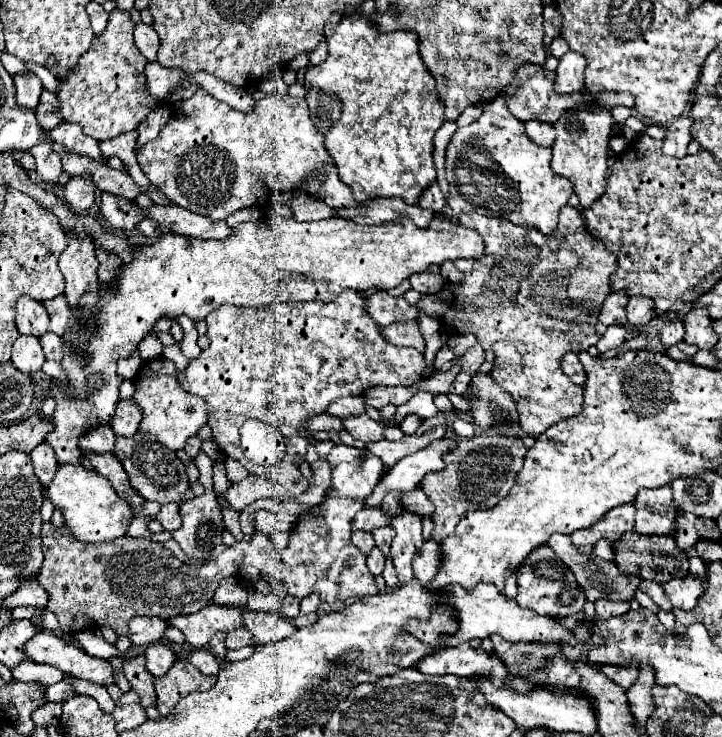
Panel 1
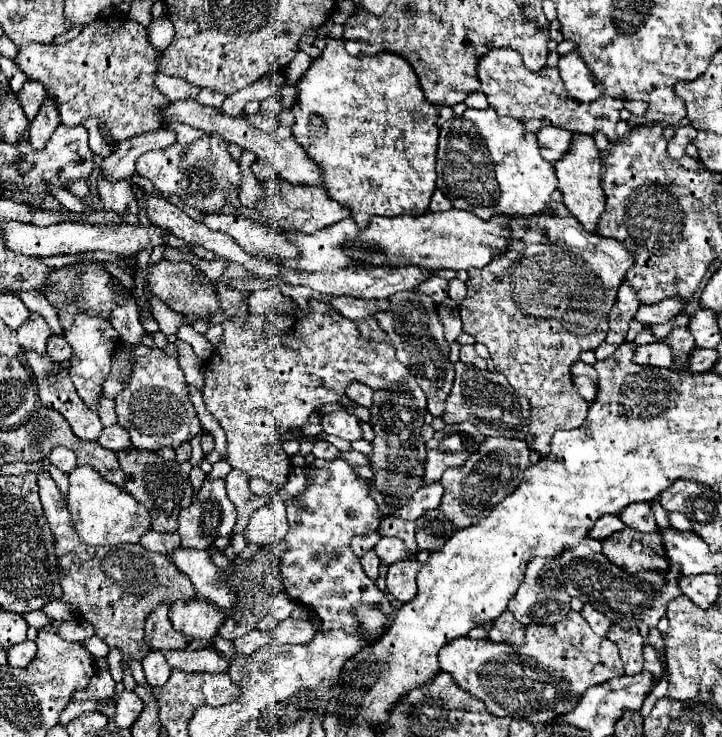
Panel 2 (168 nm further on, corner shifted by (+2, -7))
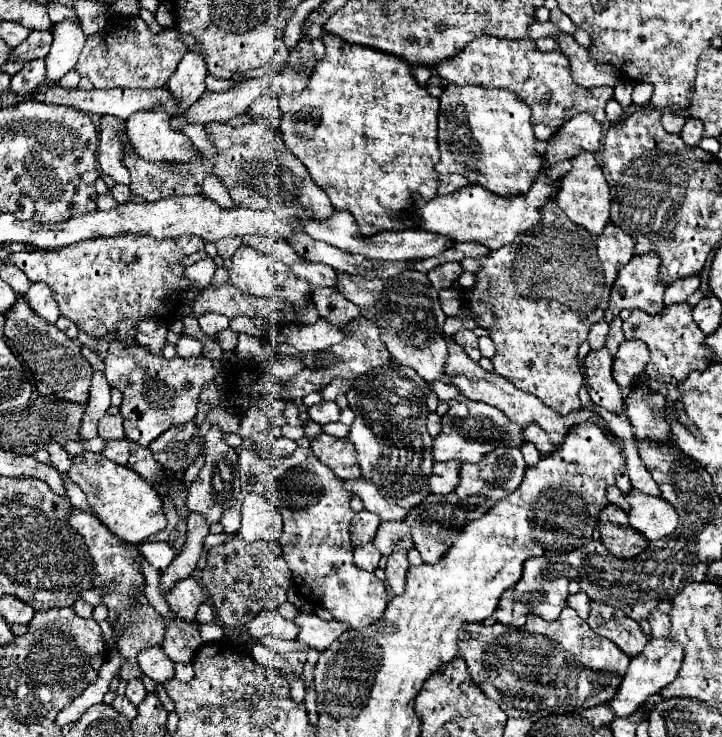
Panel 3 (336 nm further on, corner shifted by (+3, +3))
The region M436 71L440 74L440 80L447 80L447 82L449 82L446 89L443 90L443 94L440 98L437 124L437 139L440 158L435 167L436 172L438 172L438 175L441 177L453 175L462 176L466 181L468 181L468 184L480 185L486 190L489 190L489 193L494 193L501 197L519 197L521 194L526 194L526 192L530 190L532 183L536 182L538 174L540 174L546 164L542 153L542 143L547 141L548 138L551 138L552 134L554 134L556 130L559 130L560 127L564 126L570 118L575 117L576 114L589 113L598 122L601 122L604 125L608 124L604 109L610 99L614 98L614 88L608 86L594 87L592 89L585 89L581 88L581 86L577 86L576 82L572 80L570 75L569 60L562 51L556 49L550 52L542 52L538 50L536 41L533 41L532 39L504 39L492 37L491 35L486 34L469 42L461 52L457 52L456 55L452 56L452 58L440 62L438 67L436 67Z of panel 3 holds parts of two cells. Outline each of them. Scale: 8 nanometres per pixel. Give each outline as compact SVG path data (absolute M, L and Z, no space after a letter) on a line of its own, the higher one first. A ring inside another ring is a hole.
M483 35L466 45L461 52L438 64L436 71L440 80L458 86L477 85L493 87L502 85L518 93L531 109L531 124L537 140L544 143L576 114L589 113L598 122L607 123L606 104L614 98L614 88L581 88L572 80L569 60L561 50L550 52L538 50L532 39L504 39Z
M448 83L440 98L437 139L440 158L435 170L439 176L462 176L468 184L480 185L489 193L501 197L526 194L546 164L542 153L543 144L534 135L530 106L525 104L517 92L505 89L502 85L458 86Z

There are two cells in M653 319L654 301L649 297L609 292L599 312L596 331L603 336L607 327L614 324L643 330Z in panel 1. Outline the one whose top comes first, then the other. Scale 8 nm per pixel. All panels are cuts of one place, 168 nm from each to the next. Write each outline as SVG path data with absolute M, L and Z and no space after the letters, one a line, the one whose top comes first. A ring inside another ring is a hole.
M609 292L599 312L596 331L603 336L607 327L617 324L629 327L626 317L628 296L625 292Z
M628 296L626 317L632 329L645 329L646 325L654 319L654 301L649 297Z

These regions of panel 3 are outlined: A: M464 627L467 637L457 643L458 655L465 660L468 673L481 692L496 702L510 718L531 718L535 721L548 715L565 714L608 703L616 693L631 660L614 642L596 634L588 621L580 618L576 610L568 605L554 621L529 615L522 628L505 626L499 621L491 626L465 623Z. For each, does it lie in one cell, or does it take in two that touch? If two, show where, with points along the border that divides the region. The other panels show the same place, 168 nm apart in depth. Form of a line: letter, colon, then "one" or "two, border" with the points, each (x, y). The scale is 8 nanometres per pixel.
A: one

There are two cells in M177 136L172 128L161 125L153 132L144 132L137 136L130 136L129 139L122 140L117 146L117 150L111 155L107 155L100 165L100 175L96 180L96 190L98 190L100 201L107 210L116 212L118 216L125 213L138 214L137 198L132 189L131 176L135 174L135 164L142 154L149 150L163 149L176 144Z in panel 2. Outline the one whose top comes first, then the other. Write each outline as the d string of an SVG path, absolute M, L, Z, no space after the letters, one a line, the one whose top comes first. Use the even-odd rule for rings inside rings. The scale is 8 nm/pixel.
M161 125L153 132L144 132L122 140L117 150L107 155L100 165L100 173L112 180L130 180L135 174L135 164L142 154L149 150L163 149L176 144L177 136L172 128Z
M100 173L96 182L96 190L105 209L116 212L120 217L125 213L138 214L137 198L130 180L112 180Z

